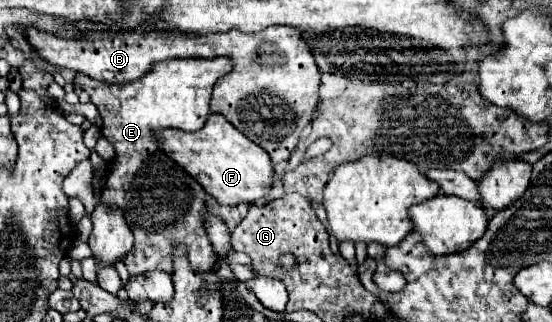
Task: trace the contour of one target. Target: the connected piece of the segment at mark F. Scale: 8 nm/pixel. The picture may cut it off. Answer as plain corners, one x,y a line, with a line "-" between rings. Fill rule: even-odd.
209,114
203,130
183,132
167,128
155,132
155,138
159,138
159,148
175,160
177,166
187,170
187,174
191,174
205,188
205,192
223,206
237,206
239,202
253,204
271,190
273,168
269,154
243,136
221,114

